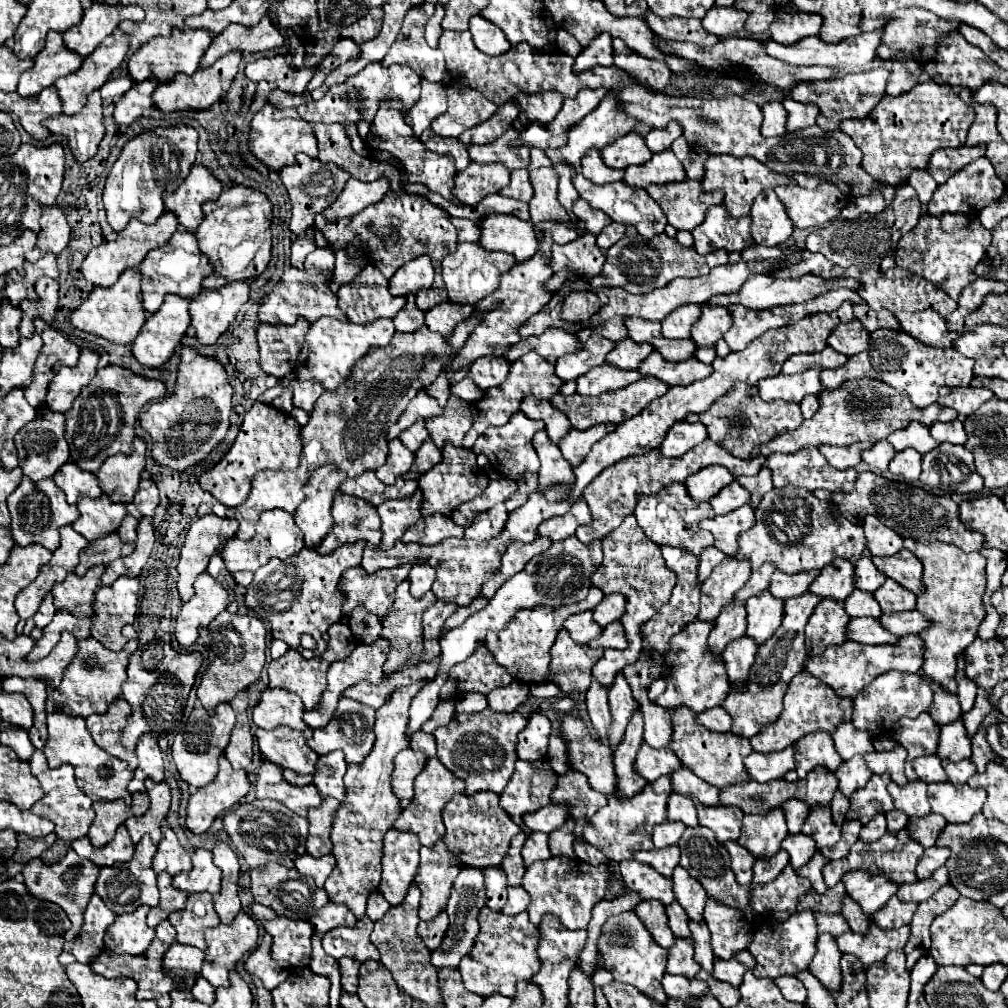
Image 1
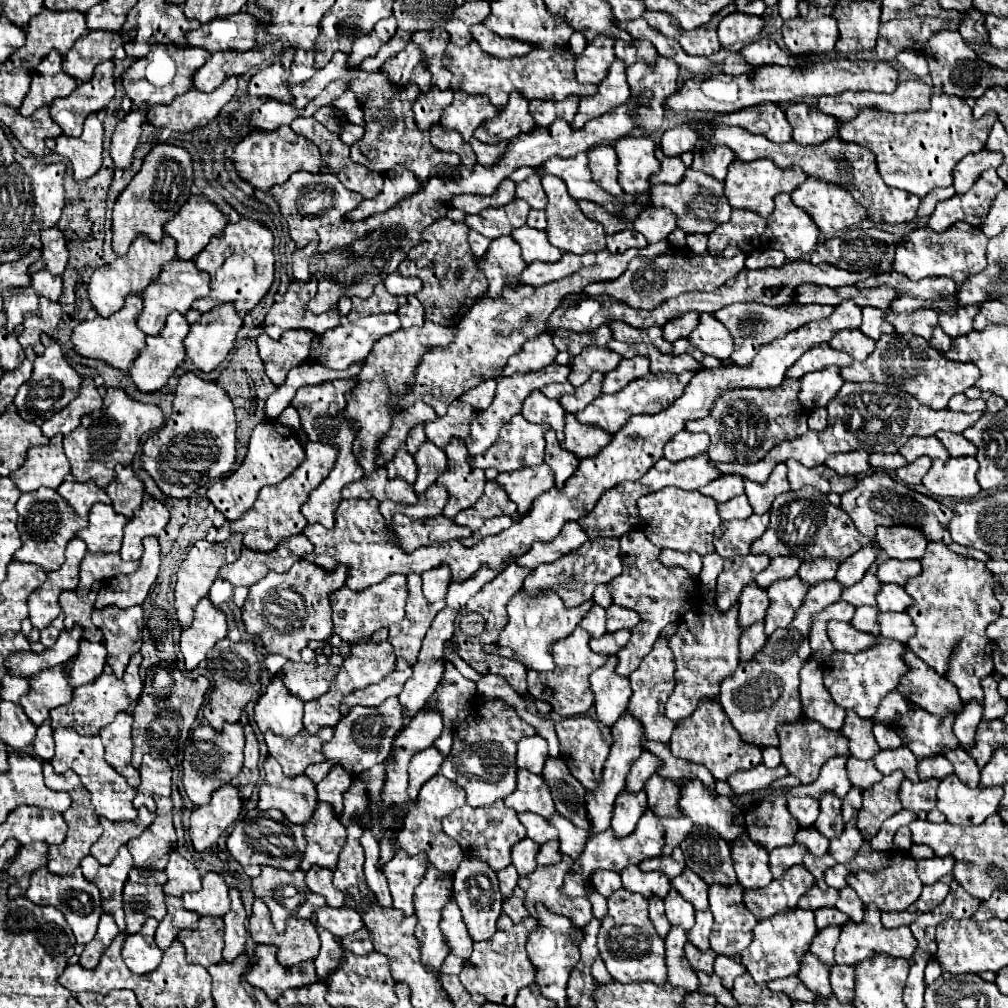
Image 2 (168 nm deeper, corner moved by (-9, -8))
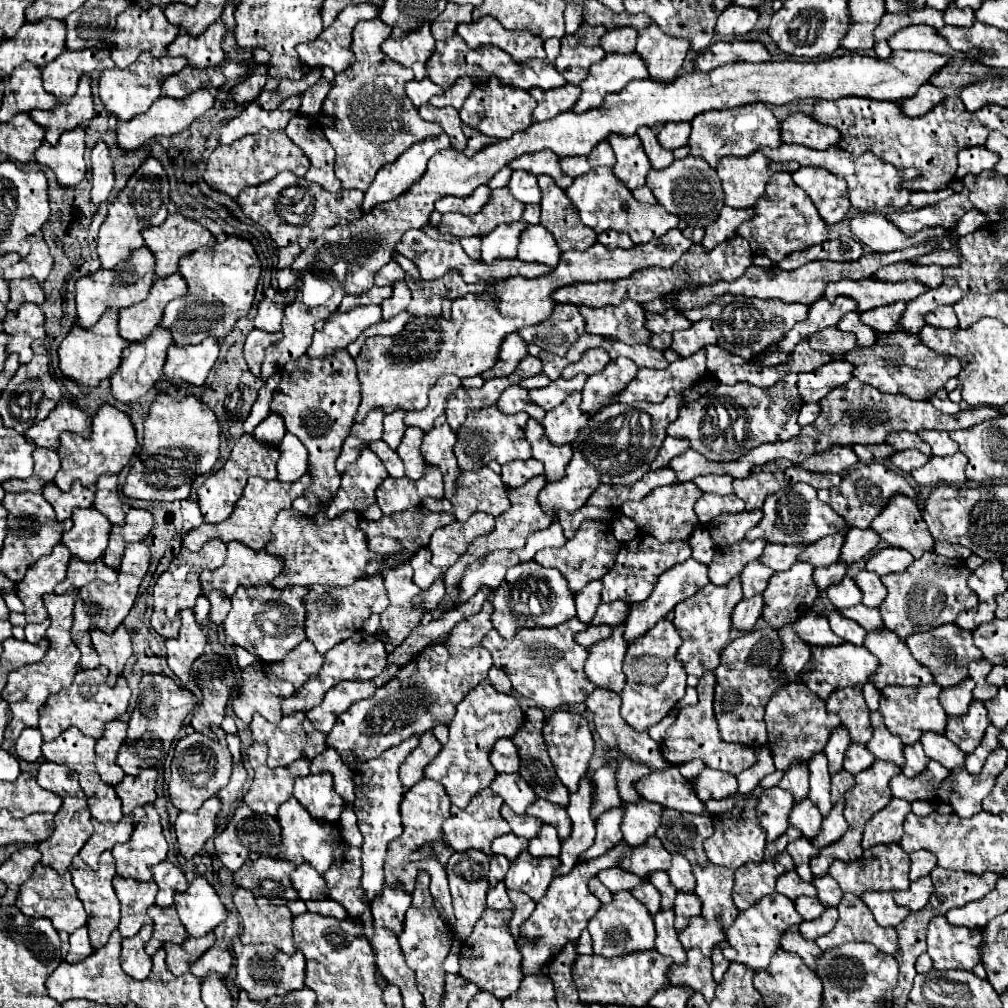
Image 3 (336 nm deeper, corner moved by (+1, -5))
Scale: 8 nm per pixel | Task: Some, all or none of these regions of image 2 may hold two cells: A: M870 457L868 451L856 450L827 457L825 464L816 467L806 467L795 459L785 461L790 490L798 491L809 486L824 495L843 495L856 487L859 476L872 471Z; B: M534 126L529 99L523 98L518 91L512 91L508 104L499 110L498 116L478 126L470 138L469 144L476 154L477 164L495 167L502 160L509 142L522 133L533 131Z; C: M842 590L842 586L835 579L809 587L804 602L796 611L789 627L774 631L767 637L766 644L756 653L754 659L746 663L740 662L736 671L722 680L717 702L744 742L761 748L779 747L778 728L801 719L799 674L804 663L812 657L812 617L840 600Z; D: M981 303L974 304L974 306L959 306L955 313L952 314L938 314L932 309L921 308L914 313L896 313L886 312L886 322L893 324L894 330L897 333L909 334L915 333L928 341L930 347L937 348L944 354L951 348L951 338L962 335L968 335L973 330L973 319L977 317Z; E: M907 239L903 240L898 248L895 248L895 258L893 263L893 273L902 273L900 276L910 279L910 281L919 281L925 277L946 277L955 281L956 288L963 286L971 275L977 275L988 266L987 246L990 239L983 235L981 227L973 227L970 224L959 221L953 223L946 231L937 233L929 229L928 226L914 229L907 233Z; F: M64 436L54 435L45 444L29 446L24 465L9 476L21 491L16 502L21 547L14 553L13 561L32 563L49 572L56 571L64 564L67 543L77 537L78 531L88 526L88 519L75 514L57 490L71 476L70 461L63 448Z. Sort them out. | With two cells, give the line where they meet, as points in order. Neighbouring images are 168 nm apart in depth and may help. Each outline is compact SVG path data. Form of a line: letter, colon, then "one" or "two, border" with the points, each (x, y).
A: two, border (824, 464), (838, 474), (851, 474), (857, 478)
B: two, border (472, 136), (486, 144), (495, 144), (500, 141), (508, 142)
C: one
D: two, border (939, 314), (939, 326), (951, 337)
E: one
F: two, border (56, 490), (41, 487), (21, 493)

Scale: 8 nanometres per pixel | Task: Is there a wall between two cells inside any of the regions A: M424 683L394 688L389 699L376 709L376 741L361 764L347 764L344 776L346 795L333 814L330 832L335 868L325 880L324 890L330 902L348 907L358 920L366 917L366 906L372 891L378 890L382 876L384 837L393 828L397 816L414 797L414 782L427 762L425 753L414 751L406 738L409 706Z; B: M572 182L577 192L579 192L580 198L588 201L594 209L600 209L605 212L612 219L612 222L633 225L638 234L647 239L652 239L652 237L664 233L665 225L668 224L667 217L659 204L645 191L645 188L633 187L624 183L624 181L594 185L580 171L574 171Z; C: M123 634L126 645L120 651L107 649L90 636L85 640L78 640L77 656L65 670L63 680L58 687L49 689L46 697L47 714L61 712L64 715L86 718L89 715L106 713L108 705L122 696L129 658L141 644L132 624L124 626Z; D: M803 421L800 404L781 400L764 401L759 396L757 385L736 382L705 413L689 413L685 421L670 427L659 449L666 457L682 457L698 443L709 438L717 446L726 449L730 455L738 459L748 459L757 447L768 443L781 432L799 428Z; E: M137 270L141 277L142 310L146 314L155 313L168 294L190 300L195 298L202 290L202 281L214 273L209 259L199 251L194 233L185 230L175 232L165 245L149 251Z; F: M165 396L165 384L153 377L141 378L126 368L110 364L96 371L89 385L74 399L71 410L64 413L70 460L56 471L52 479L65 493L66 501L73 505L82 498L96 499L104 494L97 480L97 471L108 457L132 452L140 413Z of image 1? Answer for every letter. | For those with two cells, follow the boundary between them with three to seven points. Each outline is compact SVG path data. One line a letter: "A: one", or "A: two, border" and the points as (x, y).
A: two, border (409, 747), (405, 747), (393, 759), (391, 773), (391, 786), (394, 795), (403, 806)
B: one
C: one
D: two, border (685, 421), (700, 422), (704, 426), (708, 437)
E: one
F: two, border (69, 461), (82, 468), (95, 474)

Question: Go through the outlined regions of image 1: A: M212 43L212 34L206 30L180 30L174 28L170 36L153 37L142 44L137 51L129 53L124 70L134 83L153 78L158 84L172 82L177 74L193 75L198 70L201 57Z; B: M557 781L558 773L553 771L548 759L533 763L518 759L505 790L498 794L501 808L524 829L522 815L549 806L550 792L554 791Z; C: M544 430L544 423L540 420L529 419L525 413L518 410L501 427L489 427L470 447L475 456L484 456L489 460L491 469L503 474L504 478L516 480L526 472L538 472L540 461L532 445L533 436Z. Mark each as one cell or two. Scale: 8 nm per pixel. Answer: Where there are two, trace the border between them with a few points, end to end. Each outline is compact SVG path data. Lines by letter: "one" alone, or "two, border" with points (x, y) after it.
A: one
B: one
C: one

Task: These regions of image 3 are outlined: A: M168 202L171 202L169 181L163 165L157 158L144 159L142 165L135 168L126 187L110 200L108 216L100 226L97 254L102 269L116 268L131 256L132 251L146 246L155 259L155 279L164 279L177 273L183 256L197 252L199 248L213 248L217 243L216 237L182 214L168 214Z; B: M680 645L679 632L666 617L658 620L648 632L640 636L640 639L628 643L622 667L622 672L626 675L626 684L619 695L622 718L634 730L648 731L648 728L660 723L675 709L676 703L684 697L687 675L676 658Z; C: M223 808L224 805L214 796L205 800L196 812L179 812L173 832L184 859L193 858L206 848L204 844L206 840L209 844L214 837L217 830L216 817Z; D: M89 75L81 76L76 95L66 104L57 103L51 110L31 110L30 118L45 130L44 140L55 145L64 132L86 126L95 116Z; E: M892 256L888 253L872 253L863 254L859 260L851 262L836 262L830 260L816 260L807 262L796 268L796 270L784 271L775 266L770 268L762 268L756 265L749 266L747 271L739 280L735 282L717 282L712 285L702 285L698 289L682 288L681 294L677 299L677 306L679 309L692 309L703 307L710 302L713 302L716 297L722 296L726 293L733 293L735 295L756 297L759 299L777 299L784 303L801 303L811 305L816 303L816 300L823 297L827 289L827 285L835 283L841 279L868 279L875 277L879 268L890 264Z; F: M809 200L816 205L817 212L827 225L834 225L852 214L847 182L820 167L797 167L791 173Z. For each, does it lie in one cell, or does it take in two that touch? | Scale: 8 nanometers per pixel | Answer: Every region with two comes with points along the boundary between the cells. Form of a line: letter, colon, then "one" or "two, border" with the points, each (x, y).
A: two, border (169, 215), (159, 224), (148, 226), (142, 232), (145, 245)
B: one
C: one
D: one
E: one
F: one

